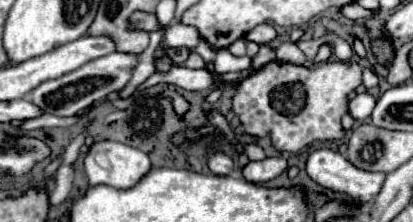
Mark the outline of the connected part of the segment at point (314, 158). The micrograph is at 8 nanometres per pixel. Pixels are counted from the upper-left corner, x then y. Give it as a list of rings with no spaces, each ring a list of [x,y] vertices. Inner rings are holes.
[[[329,148],[311,152],[307,156],[305,170],[323,188],[347,194],[361,202],[371,202],[385,182],[383,172],[359,170],[345,156]]]

